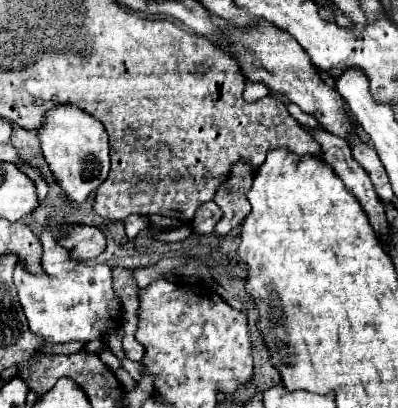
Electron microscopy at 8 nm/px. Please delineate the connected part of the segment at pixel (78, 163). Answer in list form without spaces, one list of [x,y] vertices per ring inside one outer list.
[[[58,104],[46,112],[42,128],[38,128],[38,140],[42,154],[54,174],[56,182],[76,202],[84,202],[108,176],[110,158],[108,158],[108,136],[100,120],[94,120],[88,112],[80,112],[74,104]]]

